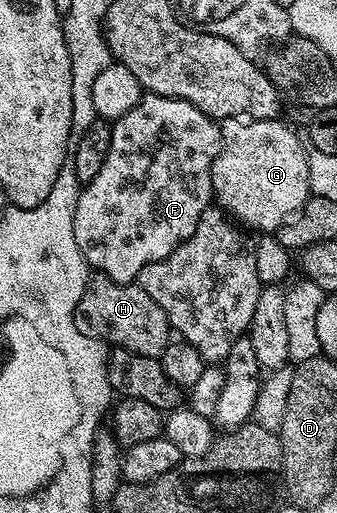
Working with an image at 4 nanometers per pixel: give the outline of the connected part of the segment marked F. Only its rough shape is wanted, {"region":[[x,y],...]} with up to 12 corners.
{"region":[[149,93],[77,200],[90,270],[127,285],[195,235],[221,126]]}

